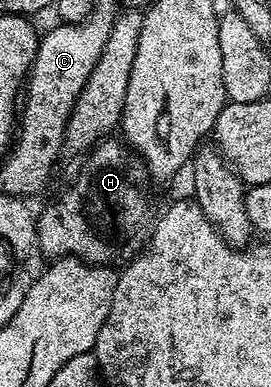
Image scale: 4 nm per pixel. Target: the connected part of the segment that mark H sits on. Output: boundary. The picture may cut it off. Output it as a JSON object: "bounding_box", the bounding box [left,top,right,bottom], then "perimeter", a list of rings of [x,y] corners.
{"bounding_box":[38,139,153,267],"perimeter":[[[104,139],[95,146],[94,149],[90,150],[86,154],[83,166],[79,169],[79,174],[71,181],[71,186],[56,199],[52,205],[47,205],[43,209],[43,214],[40,212],[38,214],[38,248],[44,249],[47,253],[55,253],[51,255],[71,255],[78,257],[81,261],[87,261],[90,265],[105,265],[108,267],[118,266],[120,263],[126,263],[136,256],[147,245],[149,241],[149,230],[153,225],[153,215],[151,219],[151,185],[152,182],[149,180],[149,174],[147,171],[147,166],[139,160],[138,156],[134,152],[129,151],[128,146],[124,144],[122,140],[116,139],[116,141],[111,141],[112,139]]]}

